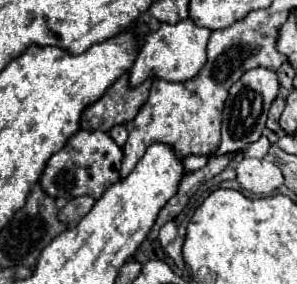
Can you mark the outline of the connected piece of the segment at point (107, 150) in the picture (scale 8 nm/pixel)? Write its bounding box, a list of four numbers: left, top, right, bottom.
[39,130,123,200]

